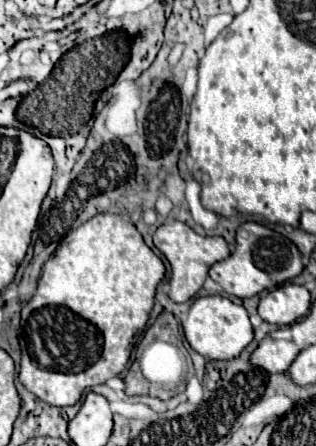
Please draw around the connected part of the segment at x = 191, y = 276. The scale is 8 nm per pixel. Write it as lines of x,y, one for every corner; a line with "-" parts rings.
168,220
158,228
154,232
154,246
170,262
172,278
170,278
168,296
174,302
188,302
192,296
196,296
196,292
202,288
202,284
204,284
206,276
208,276
208,268
214,262
224,260
230,254
228,244
226,244
224,238
220,238
220,236
200,236
180,220
172,220
172,222

